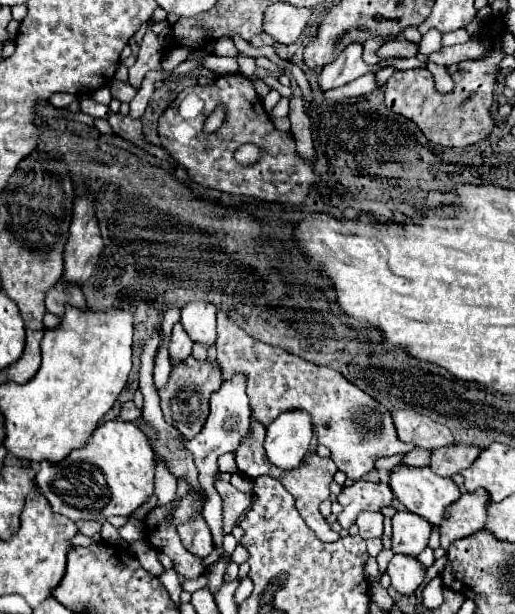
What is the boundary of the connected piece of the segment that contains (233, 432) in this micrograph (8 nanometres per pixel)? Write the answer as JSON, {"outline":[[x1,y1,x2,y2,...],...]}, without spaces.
{"outline":[[234,376,234,380,226,382,220,386,218,392,214,392,214,396,210,398,210,414,208,414,208,420,204,424,204,428,200,430,200,434,192,440,186,442,186,448,192,452,194,456,194,464,198,468,198,482,206,494,206,504,204,504,204,520,212,532,212,538,214,538,214,546,216,550,220,552,220,558,206,568,206,572,202,574,206,580,208,580,208,590,212,594,216,594,220,590,220,586,224,584,222,576,230,564,230,558,224,556,224,530,222,530,222,510,224,510,224,504,222,504,222,496,218,494,216,486,214,486,214,480,216,480,216,474,218,474,218,458,226,452,234,452,238,450,242,438,246,438,250,434,250,406,248,406,248,396,246,396,246,380,242,380,242,376]]}

